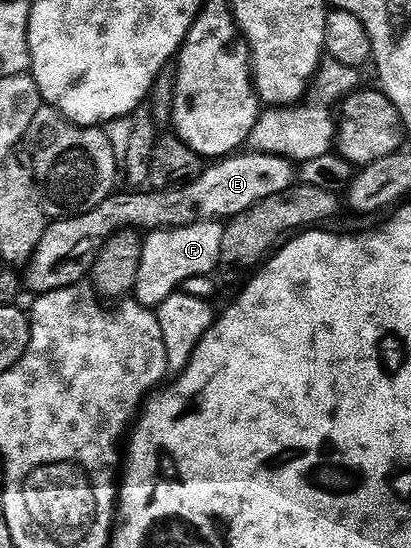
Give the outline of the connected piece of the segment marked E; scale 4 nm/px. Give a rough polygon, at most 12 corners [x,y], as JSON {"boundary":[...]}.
{"boundary":[[238,151],[199,179],[115,191],[46,224],[33,294],[82,284],[123,229],[228,222],[293,188],[279,155]]}

